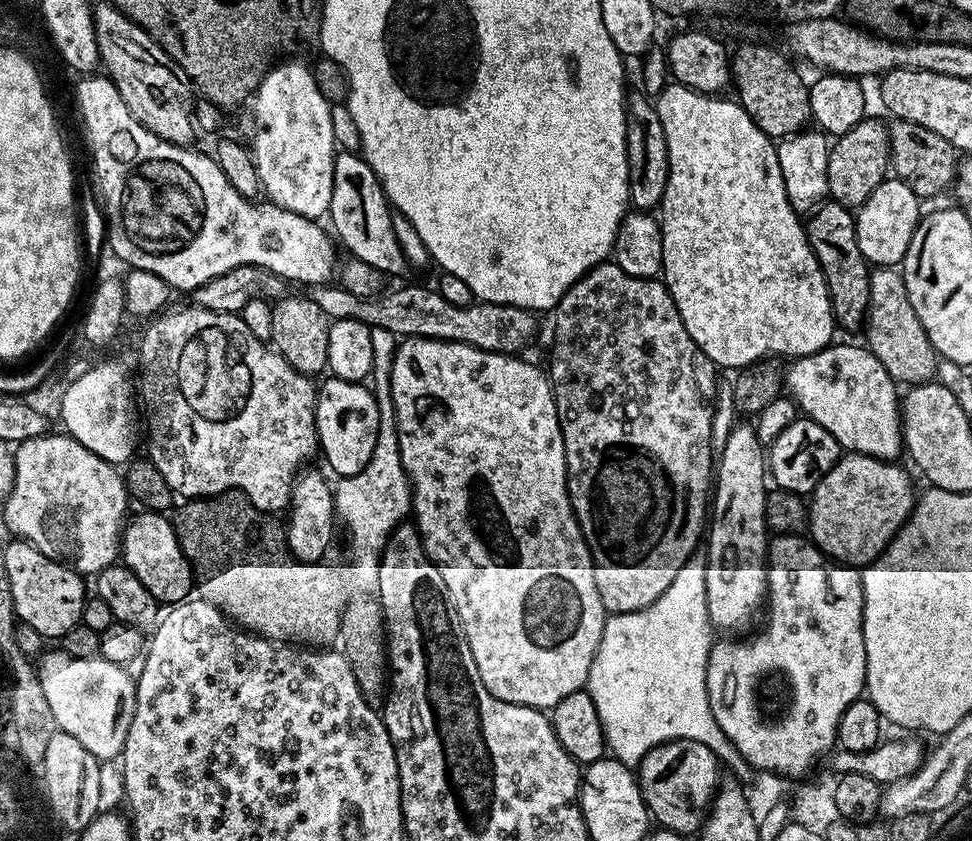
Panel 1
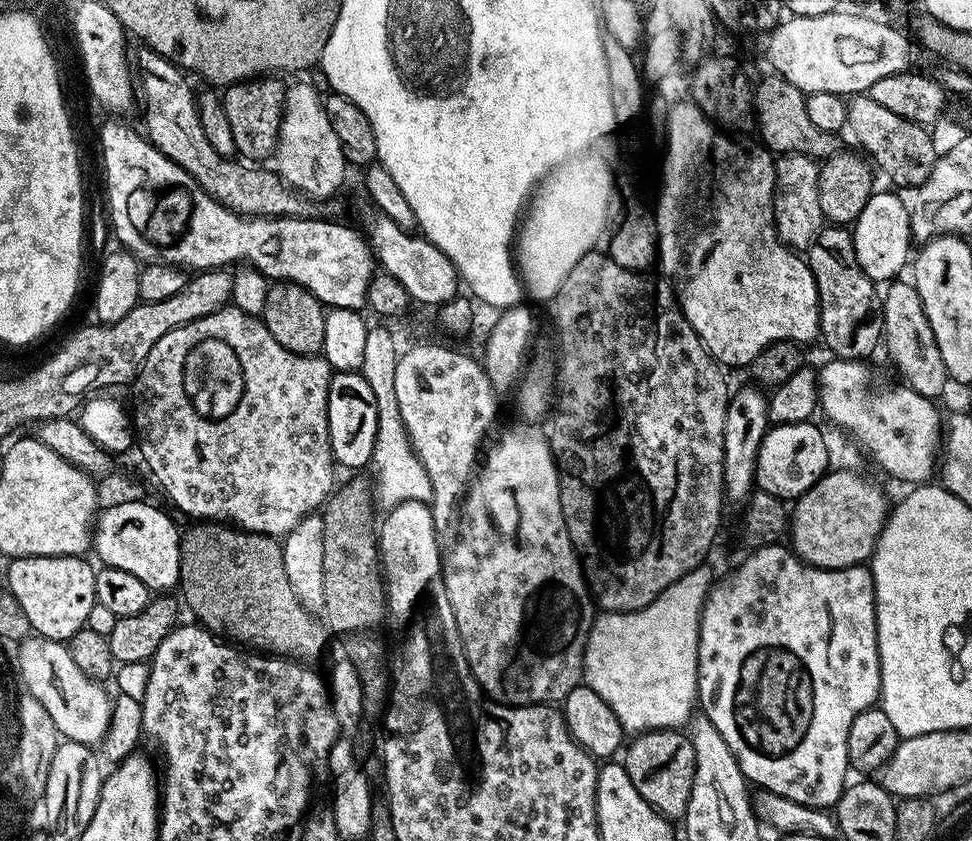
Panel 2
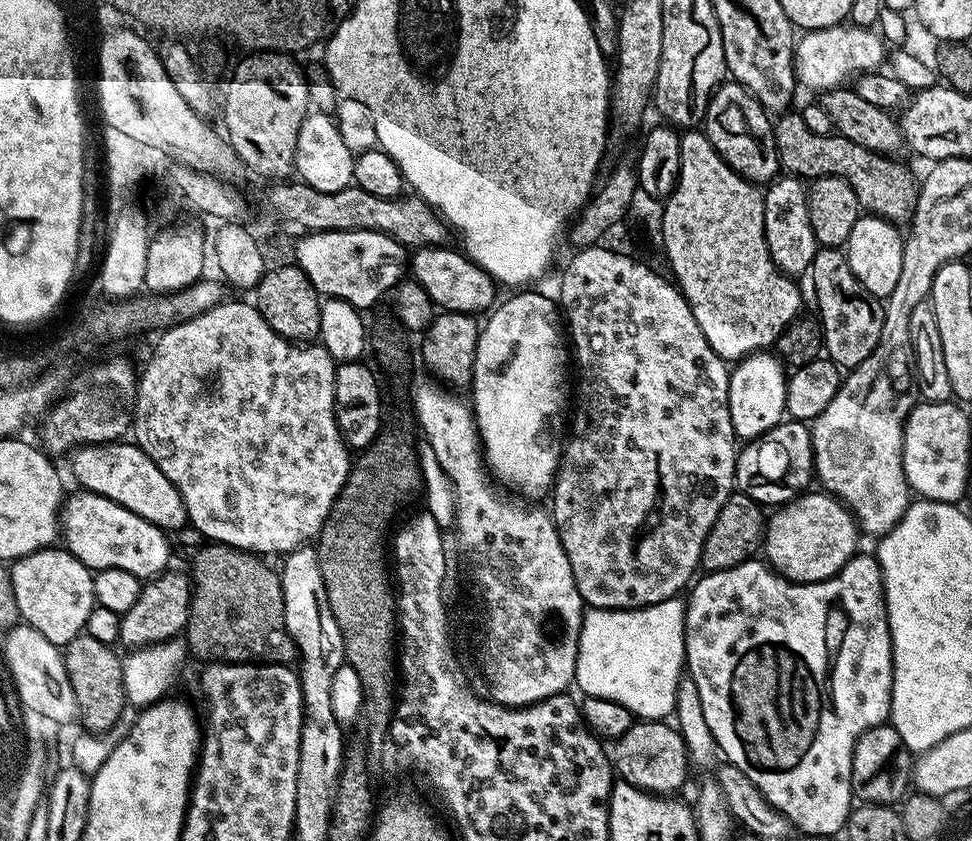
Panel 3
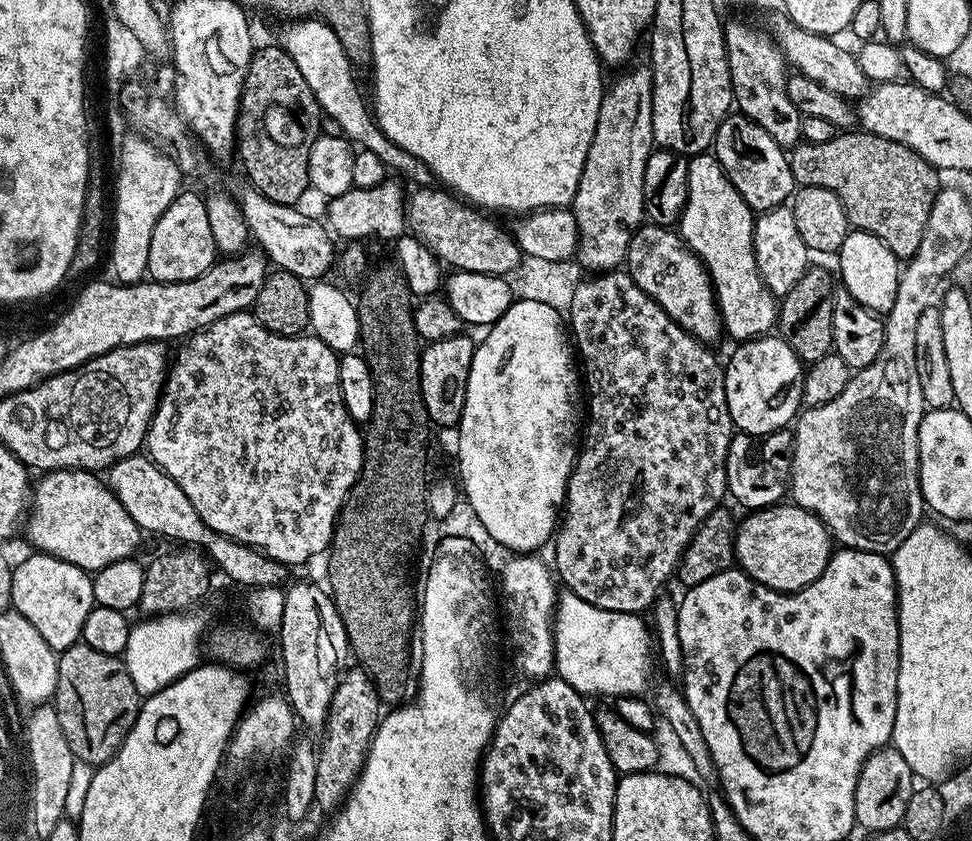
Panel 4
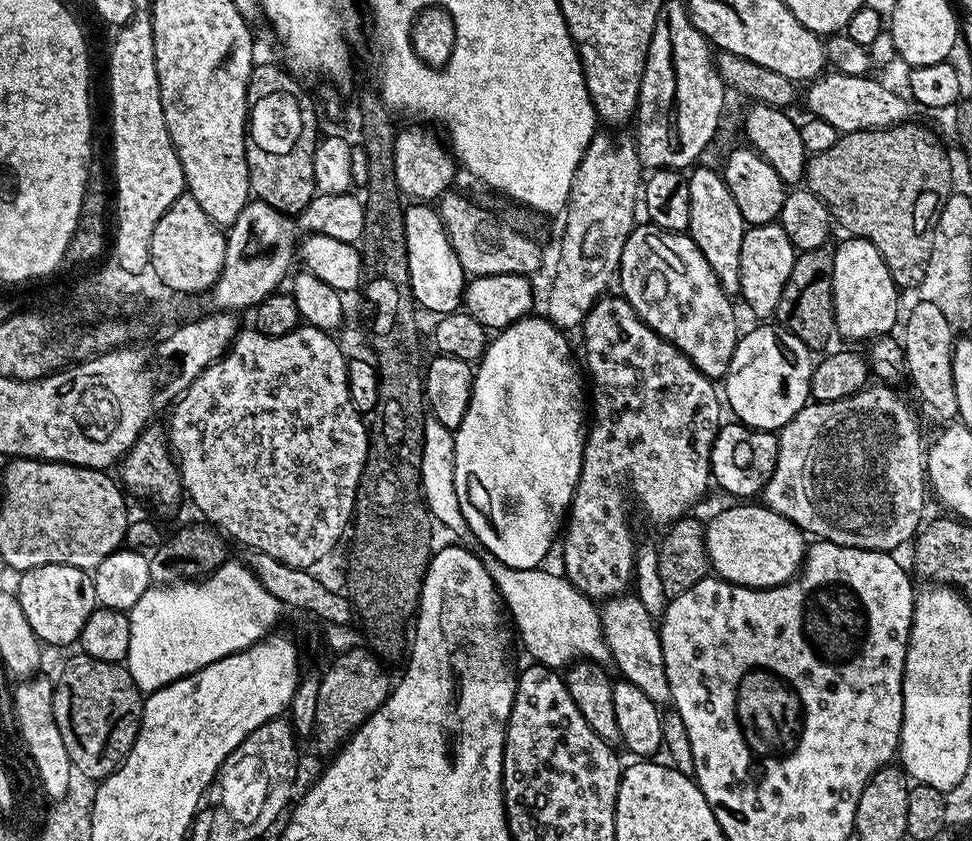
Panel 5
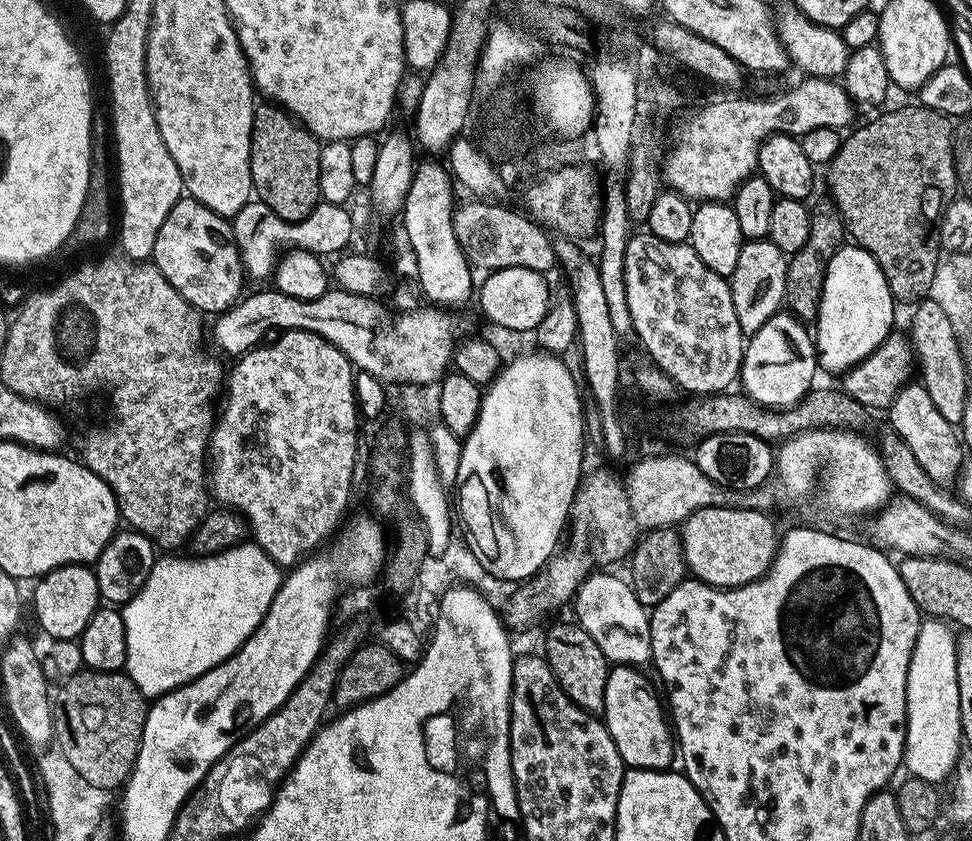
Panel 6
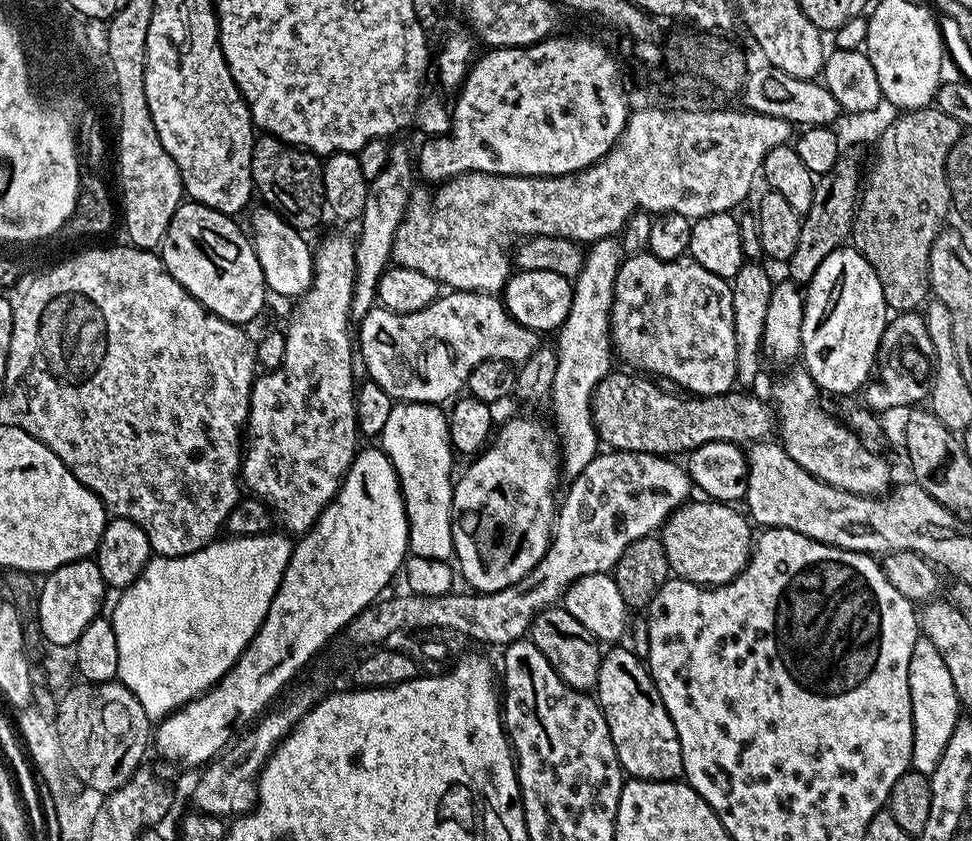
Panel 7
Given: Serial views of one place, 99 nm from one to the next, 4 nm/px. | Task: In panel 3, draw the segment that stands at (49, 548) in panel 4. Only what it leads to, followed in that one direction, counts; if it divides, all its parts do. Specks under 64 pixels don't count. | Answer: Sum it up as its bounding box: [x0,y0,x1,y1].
[58,490,169,578]

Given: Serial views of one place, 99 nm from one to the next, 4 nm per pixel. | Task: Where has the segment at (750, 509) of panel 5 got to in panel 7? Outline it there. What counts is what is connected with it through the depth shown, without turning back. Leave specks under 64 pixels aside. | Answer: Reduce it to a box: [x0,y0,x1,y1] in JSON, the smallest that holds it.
[658,498,754,586]

